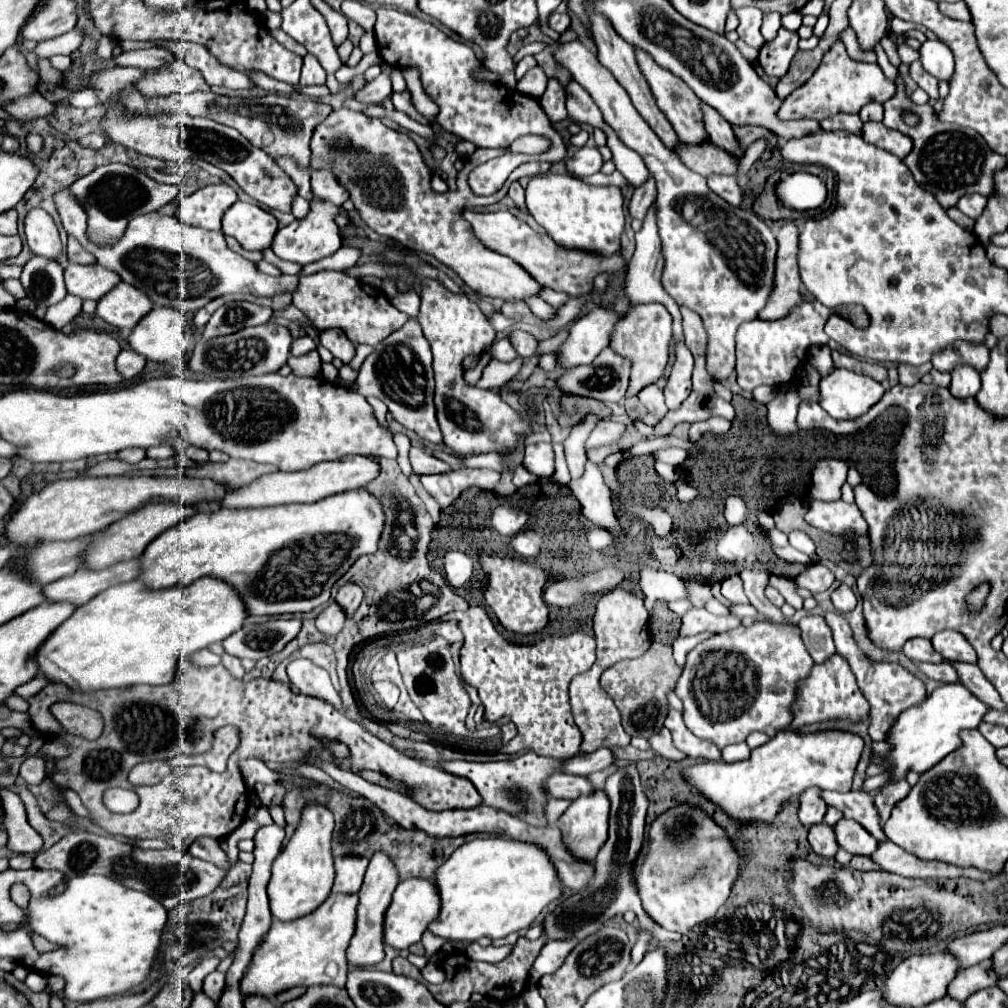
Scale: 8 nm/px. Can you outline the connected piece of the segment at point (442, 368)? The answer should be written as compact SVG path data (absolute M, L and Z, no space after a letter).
M419 279L417 283L421 295L419 325L423 335L433 349L433 369L435 369L435 409L437 421L443 433L445 445L453 447L459 455L473 451L511 451L517 445L517 437L529 427L517 419L517 413L501 403L490 389L465 385L463 381L463 359L469 355L483 355L483 349L495 340L496 332L485 321L481 309L463 293L449 291L437 279Z

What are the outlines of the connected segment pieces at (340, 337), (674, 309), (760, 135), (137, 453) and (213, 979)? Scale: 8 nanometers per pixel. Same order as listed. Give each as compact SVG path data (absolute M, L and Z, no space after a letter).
M325 329L325 331L321 331L321 345L327 347L333 353L333 357L341 359L343 363L349 363L353 359L353 355L355 355L353 343L339 329Z
M651 207L651 211L647 213L647 217L643 221L643 229L639 233L635 233L635 241L637 241L637 249L633 253L633 259L629 261L627 277L625 277L625 283L623 283L623 295L629 299L629 309L633 309L633 307L637 307L641 303L649 303L649 301L665 303L665 307L667 307L673 318L673 339L675 341L684 341L680 307L667 295L667 291L663 289L661 279L659 279L661 267L663 267L663 257L661 257L661 243L659 243L659 235L657 235L657 227L655 227L655 209L653 207Z
M757 125L733 126L735 139L739 143L739 147L743 151L749 149L751 143L755 143L757 139L765 139L768 143L768 148L773 149L777 145L778 136L773 132L765 129L765 127L757 127Z
M131 447L127 451L119 451L119 455L117 455L117 459L127 461L127 463L139 463L143 457L145 457L145 449L139 449L139 447Z
M213 971L211 975L205 977L203 981L203 993L213 1001L213 1003L219 1003L221 995L223 995L223 989L225 989L225 973L219 973L219 971Z

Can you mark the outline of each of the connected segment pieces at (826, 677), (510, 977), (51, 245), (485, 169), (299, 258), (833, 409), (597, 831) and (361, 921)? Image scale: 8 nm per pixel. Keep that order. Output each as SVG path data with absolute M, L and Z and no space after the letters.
M833 655L831 659L827 659L827 663L823 665L815 665L811 675L807 677L807 681L801 683L799 687L799 699L793 707L793 721L787 727L787 731L799 731L805 725L813 725L813 723L821 723L821 721L851 721L851 723L861 723L863 719L867 719L869 713L869 703L867 699L863 699L857 683L855 683L855 675L849 669L849 663L841 657L841 655Z
M521 937L517 941L517 945L513 947L511 955L499 963L477 963L477 961L469 961L463 957L463 953L457 953L455 957L447 957L445 963L443 963L443 971L447 973L447 979L441 983L441 985L431 985L429 991L433 993L433 997L443 1003L443 1005L451 1005L455 1001L467 1001L471 997L471 993L481 993L481 995L489 995L493 999L499 999L499 1001L509 1001L513 997L517 997L525 983L527 983L527 975L529 975L529 969L535 961L535 957L539 955L541 947L545 945L547 939L539 937L535 941L529 941L525 937Z
M41 207L29 209L25 217L25 237L35 255L47 257L47 259L57 259L61 253L61 241L59 241L59 231L47 211Z
M505 155L493 159L493 165L479 165L469 175L469 185L477 195L493 195L497 193L511 171L525 161L535 159L535 155Z
M313 199L311 201L311 213L305 219L295 219L291 225L277 231L277 235L273 239L273 245L271 245L273 253L279 259L293 261L293 263L299 263L299 265L307 265L307 263L313 263L313 261L319 261L323 257L333 255L341 247L339 227L333 221L337 213L339 213L339 207L335 207L327 201Z
M835 369L831 375L827 375L827 379L821 379L819 383L819 391L823 395L821 399L821 407L835 419L855 419L863 413L867 413L879 399L881 395L885 393L883 385L873 381L871 377L867 375L861 375L861 373L853 373L849 369Z
M601 789L593 791L591 795L583 795L583 797L571 801L569 809L559 817L557 823L561 829L563 845L581 863L587 863L587 865L593 863L601 845L607 841L607 817L609 817L609 803L607 803L605 791L601 791Z
M375 853L369 861L365 881L359 891L359 905L357 905L357 921L355 921L355 935L347 947L347 961L351 967L369 967L383 961L383 911L391 901L391 893L395 891L399 879L397 871L383 853Z

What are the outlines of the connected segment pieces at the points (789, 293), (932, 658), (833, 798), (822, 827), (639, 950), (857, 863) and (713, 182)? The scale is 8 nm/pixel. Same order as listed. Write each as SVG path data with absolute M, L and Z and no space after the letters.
M785 223L777 235L777 269L775 269L775 295L767 301L767 307L759 313L759 319L779 319L785 317L793 307L803 301L815 301L815 297L805 289L799 277L797 253L799 253L799 229L795 223Z
M913 637L913 639L909 639L903 645L903 651L913 661L929 661L929 663L943 661L943 657L933 649L931 639L925 639L925 637Z
M823 791L823 799L843 811L847 819L855 819L859 825L863 825L877 841L887 841L887 835L881 827L879 815L873 805L871 793L861 791L849 791L849 793L837 793L837 791Z
M827 823L811 825L807 839L809 839L809 845L813 847L813 851L815 851L817 855L835 857L835 853L839 851L839 845L837 845L835 833L833 833L833 827L827 825Z
M638 926L638 939L631 951L633 965L637 965L643 959L648 949L649 939L651 935L647 933L647 930Z
M855 855L851 859L851 867L859 869L859 871L875 871L875 869L879 869L879 865L871 857L867 857L867 855Z
M709 175L707 185L711 191L715 191L719 197L723 197L731 205L741 205L743 193L737 185L737 179L733 175Z

